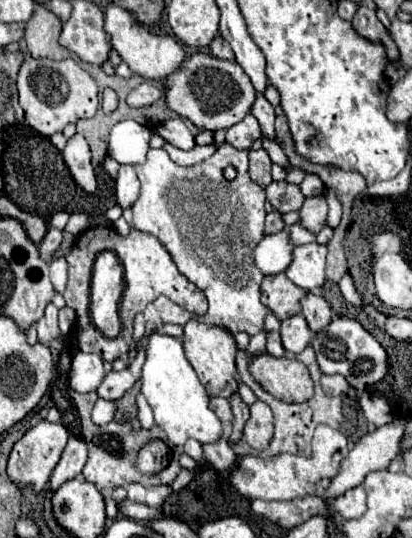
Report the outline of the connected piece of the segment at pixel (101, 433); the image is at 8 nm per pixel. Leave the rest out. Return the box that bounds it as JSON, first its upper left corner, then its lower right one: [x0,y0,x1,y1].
[67,389,181,491]

